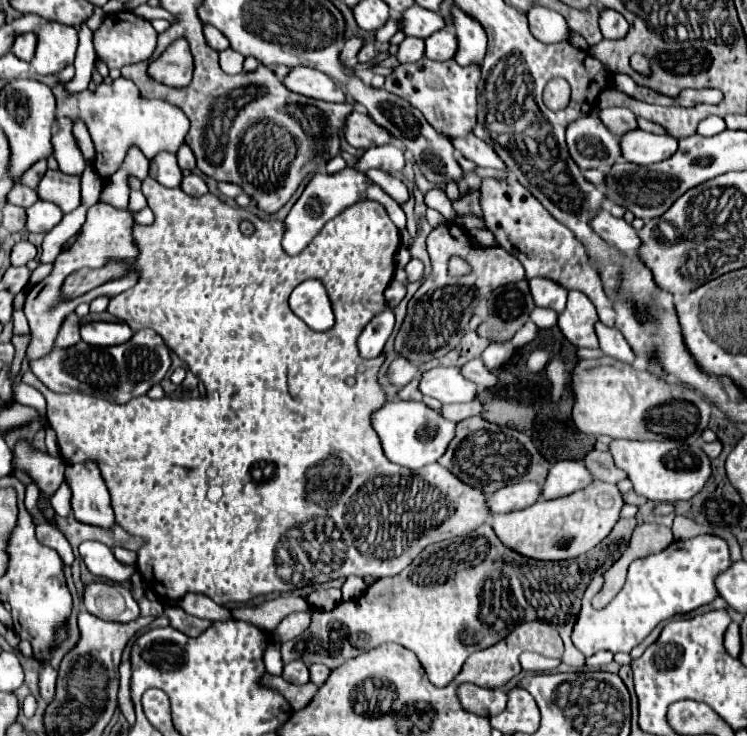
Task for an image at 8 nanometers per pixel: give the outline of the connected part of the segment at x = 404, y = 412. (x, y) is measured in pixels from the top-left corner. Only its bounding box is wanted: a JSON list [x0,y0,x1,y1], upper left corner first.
[373,401,455,471]

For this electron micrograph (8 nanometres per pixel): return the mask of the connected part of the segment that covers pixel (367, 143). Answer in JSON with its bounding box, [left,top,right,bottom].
[345,111,395,149]

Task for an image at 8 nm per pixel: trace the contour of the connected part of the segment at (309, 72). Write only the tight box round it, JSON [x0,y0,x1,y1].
[283,67,345,103]

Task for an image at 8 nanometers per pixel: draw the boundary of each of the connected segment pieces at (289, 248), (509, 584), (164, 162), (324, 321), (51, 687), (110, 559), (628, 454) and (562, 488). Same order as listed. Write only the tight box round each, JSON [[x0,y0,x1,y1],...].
[[283,167,406,255],[281,519,637,687],[149,153,183,187],[288,279,335,331],[39,663,57,701],[79,541,137,583],[609,439,711,503],[541,461,595,499]]

